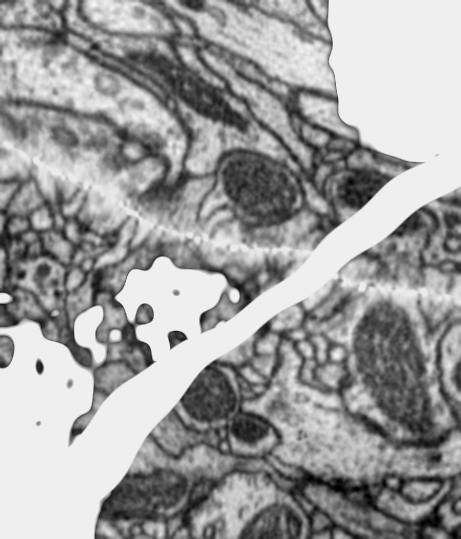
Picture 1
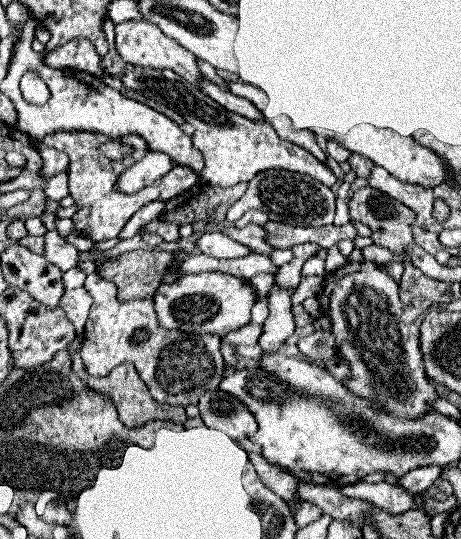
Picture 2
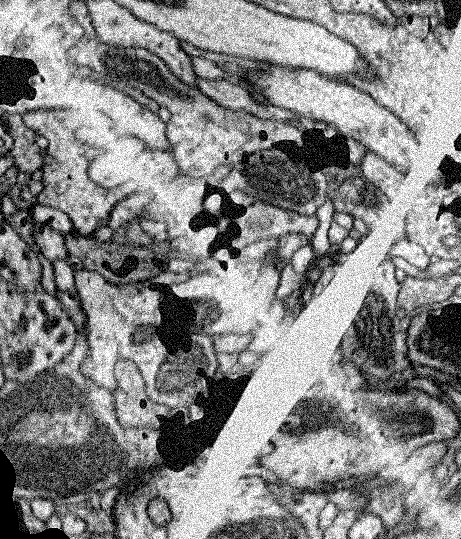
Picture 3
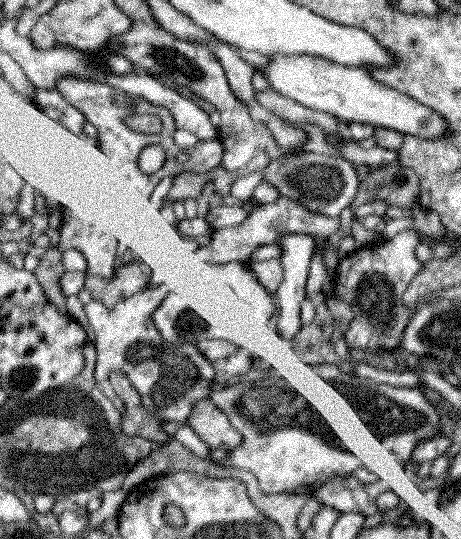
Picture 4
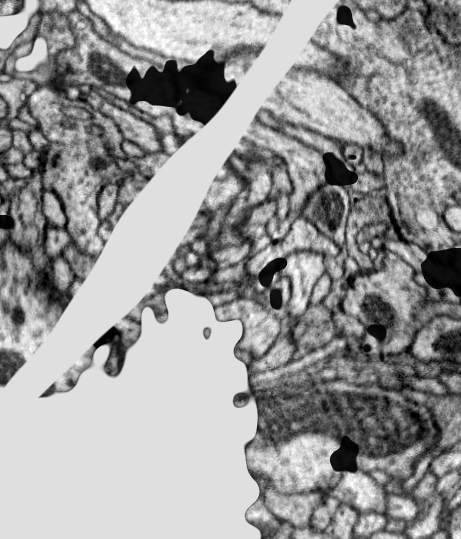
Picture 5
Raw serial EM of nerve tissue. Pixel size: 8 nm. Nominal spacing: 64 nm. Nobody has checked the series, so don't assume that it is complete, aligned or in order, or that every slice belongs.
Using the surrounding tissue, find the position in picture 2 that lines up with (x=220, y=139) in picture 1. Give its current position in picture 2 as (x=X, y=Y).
(x=244, y=153)

